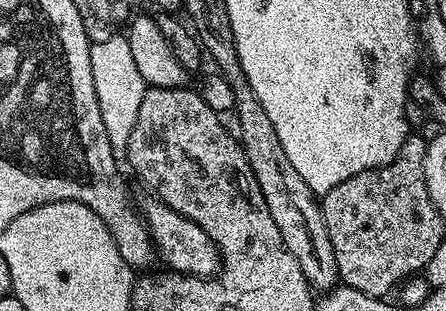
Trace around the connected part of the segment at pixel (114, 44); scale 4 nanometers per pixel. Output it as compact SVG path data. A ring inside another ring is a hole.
M116 35L104 41L94 42L91 47L91 66L93 87L97 103L101 107L101 120L105 122L105 131L113 139L125 139L133 131L133 123L137 123L141 99L149 88L141 79L141 71L137 71L137 63L129 51L126 36Z

